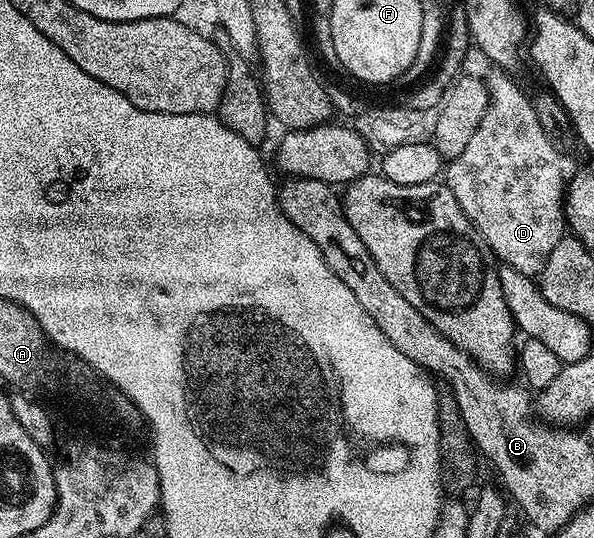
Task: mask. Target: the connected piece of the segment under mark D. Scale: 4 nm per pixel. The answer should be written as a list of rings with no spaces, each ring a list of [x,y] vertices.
[[[507,71],[491,72],[495,73],[486,74],[485,77],[487,90],[489,91],[489,103],[487,104],[485,115],[481,119],[477,131],[473,131],[473,139],[469,139],[469,144],[465,146],[465,151],[461,151],[461,155],[450,158],[449,164],[445,169],[445,183],[453,191],[457,203],[461,207],[461,211],[465,211],[465,215],[471,220],[473,227],[483,237],[484,243],[489,246],[496,258],[502,264],[521,271],[521,275],[538,278],[540,271],[545,267],[545,259],[549,259],[549,251],[553,251],[553,247],[557,247],[557,243],[561,243],[561,239],[568,232],[567,215],[565,212],[565,173],[563,177],[563,157],[559,154],[558,147],[551,142],[550,135],[543,130],[543,125],[539,122],[539,113],[535,110],[534,103],[527,98],[526,91],[511,78],[514,76]]]

